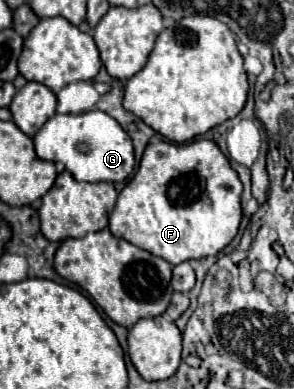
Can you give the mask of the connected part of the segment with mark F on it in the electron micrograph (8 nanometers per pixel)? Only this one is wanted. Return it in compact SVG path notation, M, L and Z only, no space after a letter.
M153 140L143 152L141 164L133 180L121 190L117 204L109 216L109 230L115 238L123 238L137 248L161 256L169 264L199 260L219 254L239 232L241 224L241 182L219 146L211 140L195 140L187 144L173 144L167 140Z

